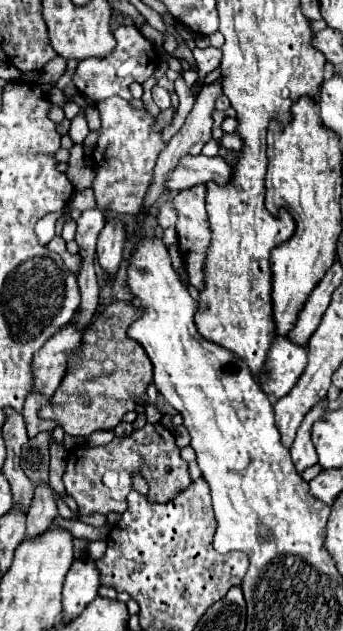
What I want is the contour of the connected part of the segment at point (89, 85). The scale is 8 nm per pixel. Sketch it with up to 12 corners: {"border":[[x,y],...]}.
{"border":[[119,26],[113,54],[79,62],[73,84],[93,102],[131,98],[149,80],[155,46]]}

